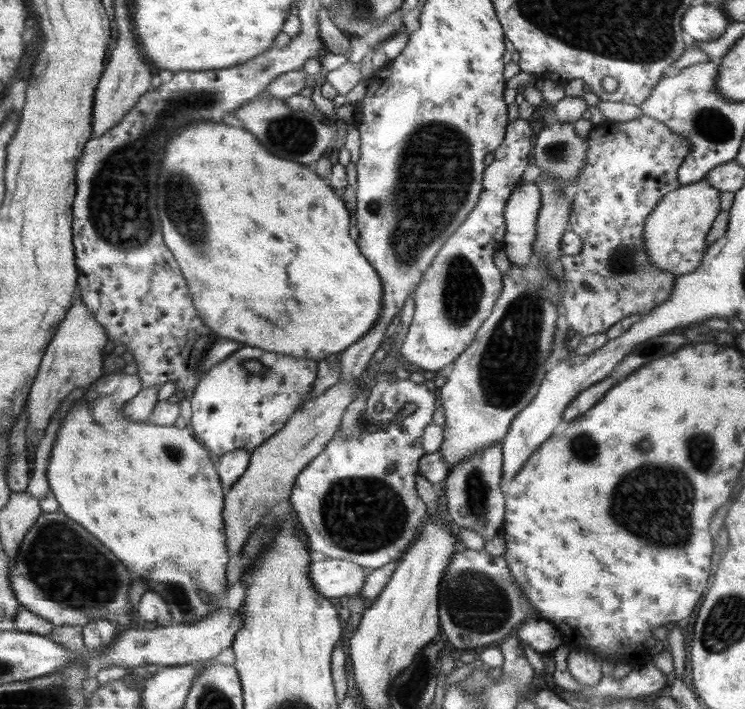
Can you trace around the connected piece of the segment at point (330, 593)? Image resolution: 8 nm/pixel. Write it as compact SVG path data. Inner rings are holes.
M344 559L311 561L310 582L325 599L359 594L364 585L364 572L359 564Z

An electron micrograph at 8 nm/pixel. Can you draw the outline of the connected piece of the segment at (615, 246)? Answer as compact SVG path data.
M644 114L624 122L603 120L597 124L592 123L587 135L586 164L568 186L572 197L570 230L577 234L583 245L580 254L575 257L559 255L564 270L561 311L566 315L568 329L582 339L592 334L605 333L613 324L631 314L646 315L672 294L675 276L651 263L645 249L643 230L647 216L660 199L681 185L677 172L691 149L687 138L673 133L659 120Z

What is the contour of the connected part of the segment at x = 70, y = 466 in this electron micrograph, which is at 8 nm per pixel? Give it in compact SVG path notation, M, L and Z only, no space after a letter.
M104 373L96 379L87 389L84 389L75 399L65 407L61 426L57 431L57 438L53 444L50 463L47 468L49 490L53 492L55 500L59 503L60 512L64 512L68 518L84 526L90 534L94 534L118 560L126 564L130 572L136 572L146 580L150 590L160 595L168 605L170 614L173 616L173 624L194 624L208 616L216 608L216 602L222 598L229 588L226 575L228 564L228 551L226 546L225 523L223 514L224 492L216 473L214 464L210 459L208 450L188 429L179 429L174 425L155 425L150 422L136 422L130 420L123 413L123 406L132 400L141 390L142 381L137 374Z

